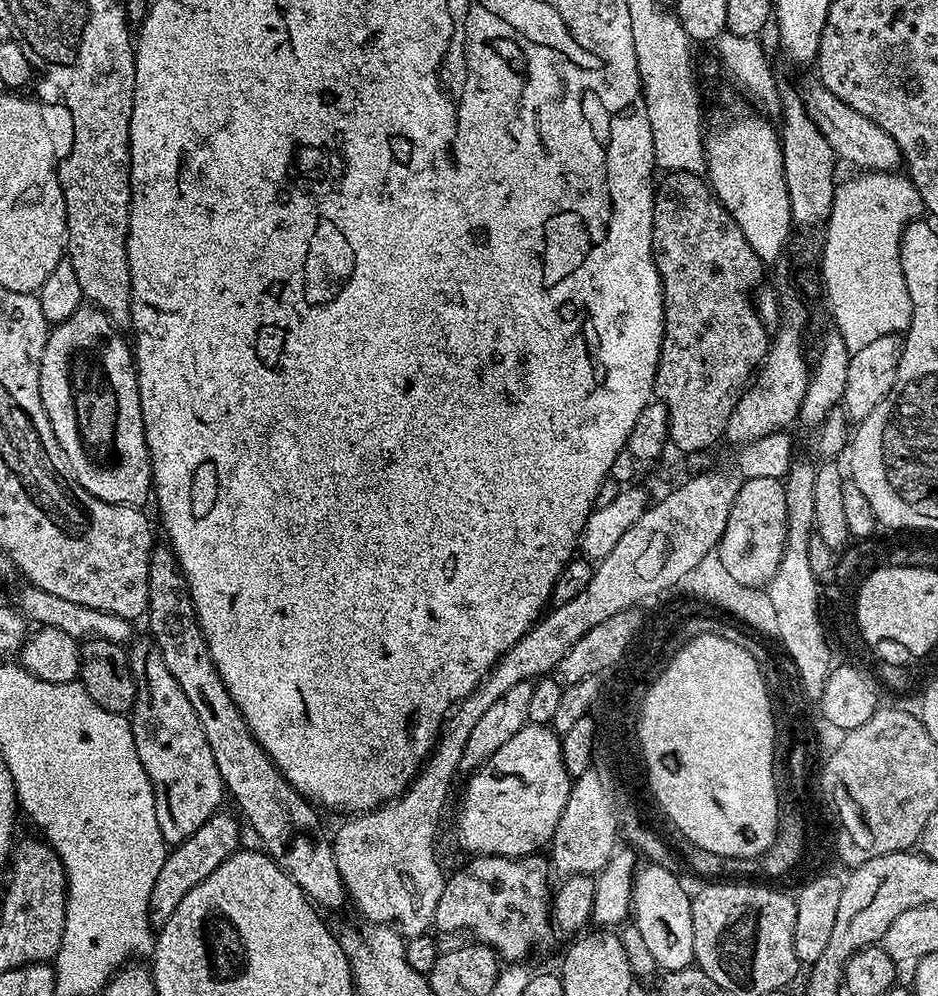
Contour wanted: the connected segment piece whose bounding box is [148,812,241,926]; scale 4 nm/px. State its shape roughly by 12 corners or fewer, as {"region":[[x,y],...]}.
{"region":[[211,816],[165,855],[149,921],[163,925],[240,847],[234,817]]}

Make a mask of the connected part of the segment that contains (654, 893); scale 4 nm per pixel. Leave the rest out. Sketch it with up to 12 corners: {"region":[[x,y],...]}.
{"region":[[637,871],[635,926],[665,973],[693,967],[692,896],[677,873]]}

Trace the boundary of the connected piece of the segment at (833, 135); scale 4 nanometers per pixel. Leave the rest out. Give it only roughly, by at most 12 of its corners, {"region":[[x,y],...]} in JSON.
{"region":[[823,84],[808,113],[837,157],[856,170],[896,172],[894,138]]}

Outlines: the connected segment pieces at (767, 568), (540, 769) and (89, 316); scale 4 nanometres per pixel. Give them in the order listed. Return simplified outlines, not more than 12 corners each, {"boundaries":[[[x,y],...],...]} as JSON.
{"boundaries":[[[744,480],[718,553],[735,581],[767,585],[780,570],[783,483]],[[527,723],[467,777],[456,840],[530,856],[574,783],[561,737]],[[101,308],[48,333],[40,397],[83,488],[153,491],[134,352]]]}

